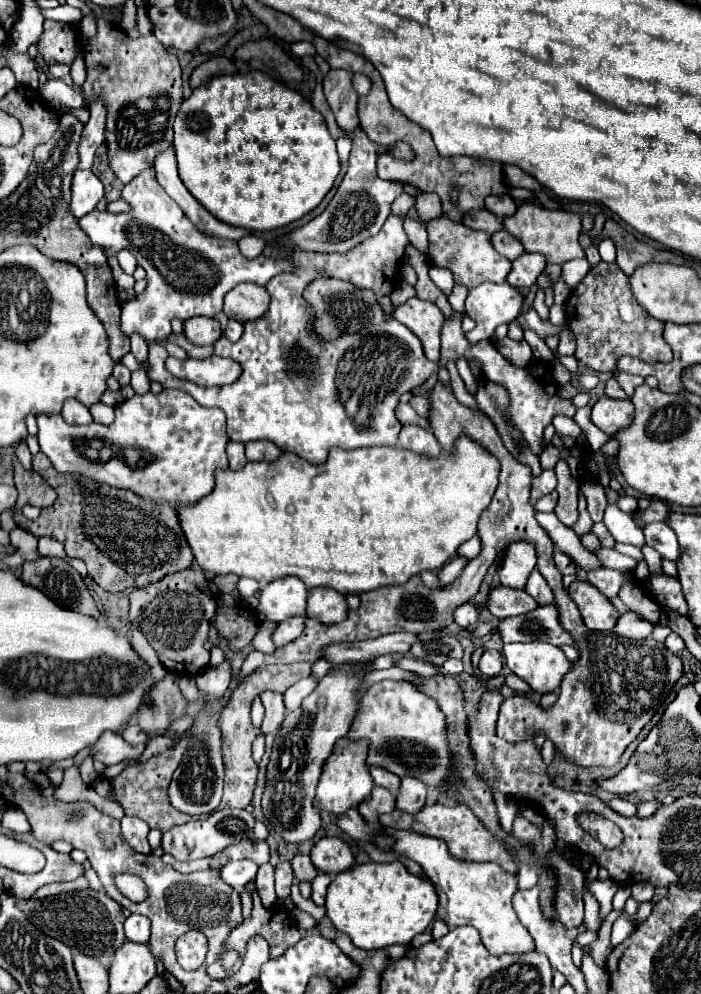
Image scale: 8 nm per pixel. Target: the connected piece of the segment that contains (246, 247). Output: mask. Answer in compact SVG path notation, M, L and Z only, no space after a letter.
M243 237L239 241L239 249L243 253L243 257L247 259L255 259L263 253L263 247L265 247L265 241L261 237Z

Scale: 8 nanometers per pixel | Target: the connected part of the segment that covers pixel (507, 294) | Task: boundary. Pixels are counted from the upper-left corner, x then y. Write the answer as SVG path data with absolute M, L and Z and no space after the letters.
M483 283L469 291L465 313L477 323L473 331L465 333L471 343L489 339L497 325L511 323L521 311L523 297L509 283Z

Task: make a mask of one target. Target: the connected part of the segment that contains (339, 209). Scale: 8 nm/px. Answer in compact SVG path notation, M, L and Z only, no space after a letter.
M361 127L351 133L351 141L353 141L353 149L349 157L349 169L335 197L331 199L331 203L319 217L315 217L307 225L291 233L289 241L295 247L307 249L307 251L319 251L319 253L345 253L353 249L355 245L359 245L361 241L365 241L367 237L373 237L379 233L381 225L391 215L389 211L391 203L403 193L401 183L383 181L377 177L375 159L381 153L381 147L371 143Z

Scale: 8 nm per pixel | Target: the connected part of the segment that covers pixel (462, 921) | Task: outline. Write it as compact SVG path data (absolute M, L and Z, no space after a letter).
M381 827L379 835L387 835L393 839L389 847L391 853L399 857L407 857L421 865L423 873L435 883L439 895L439 909L437 917L447 923L447 927L459 925L473 925L481 933L481 941L491 955L505 955L505 953L529 953L535 949L531 935L517 919L511 897L517 891L517 875L503 871L497 863L469 863L459 861L447 853L447 843L411 833L411 831L395 831L389 827Z

